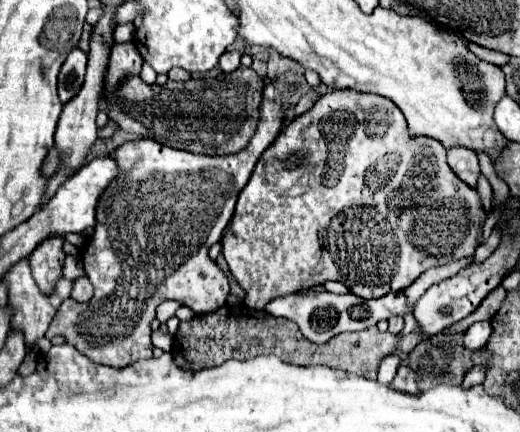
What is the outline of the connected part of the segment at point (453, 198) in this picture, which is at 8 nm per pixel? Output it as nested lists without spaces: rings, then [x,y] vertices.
[[[334,90],[324,94],[314,104],[312,110],[308,110],[306,114],[294,118],[288,126],[284,126],[278,138],[274,140],[274,144],[268,150],[264,150],[248,184],[238,196],[238,204],[230,228],[222,238],[222,254],[230,266],[232,276],[246,290],[244,304],[256,310],[264,310],[264,306],[278,296],[292,292],[306,292],[318,284],[324,284],[326,280],[344,282],[352,294],[370,300],[370,298],[382,298],[388,292],[406,290],[422,272],[426,272],[432,266],[442,266],[450,260],[472,256],[478,246],[478,238],[482,236],[484,220],[486,214],[480,206],[478,192],[470,186],[464,186],[464,182],[454,172],[450,172],[446,164],[446,148],[438,140],[432,140],[428,136],[410,136],[404,124],[404,114],[388,98],[376,94],[352,92],[352,90]]]

